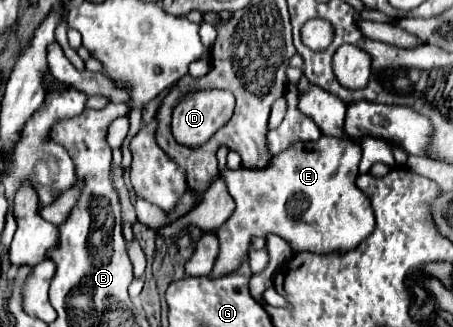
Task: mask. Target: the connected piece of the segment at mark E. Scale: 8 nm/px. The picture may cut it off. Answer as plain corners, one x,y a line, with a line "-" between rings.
321,135
311,143
295,143
273,155
263,169
241,167
231,171
225,167
228,153
227,147
219,149
219,171
237,207
217,231
219,255
209,273
211,279
239,271
247,261
253,237
279,233
293,245
293,251
331,253
357,247
375,229
371,203
355,185
361,161
357,139

